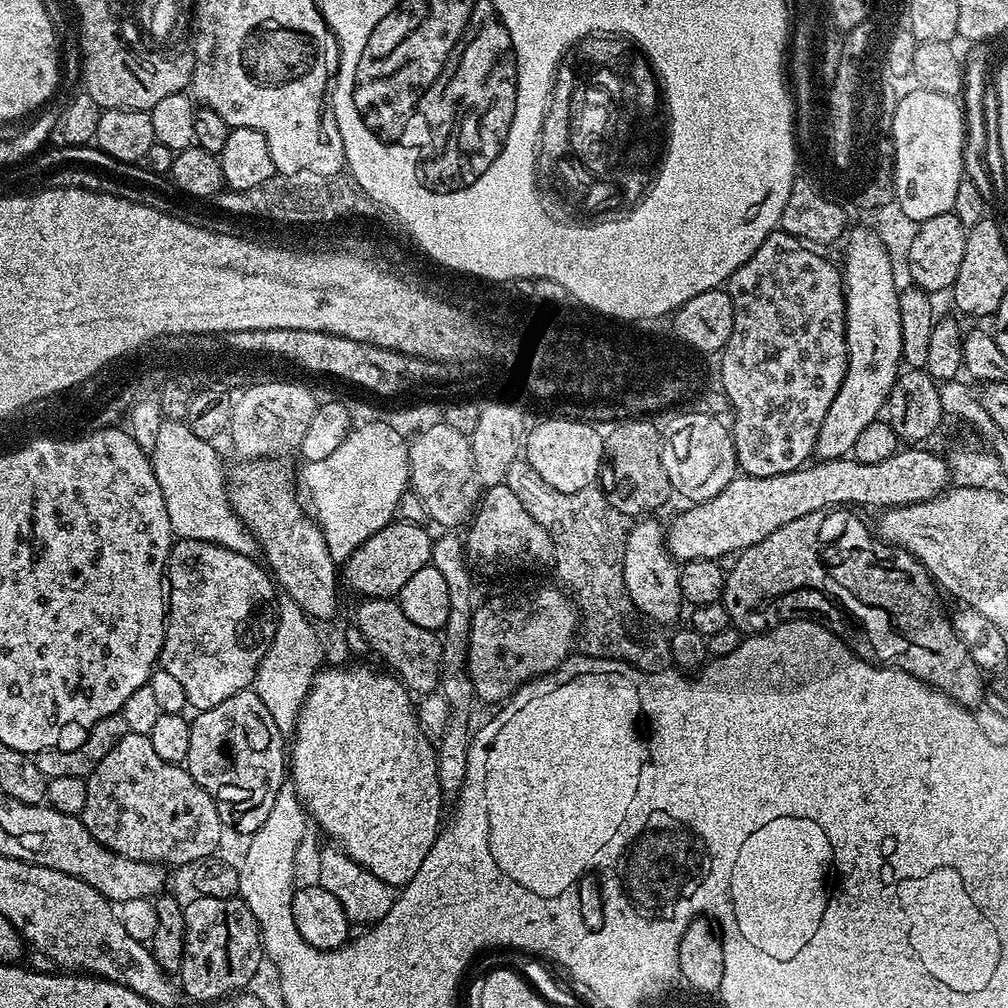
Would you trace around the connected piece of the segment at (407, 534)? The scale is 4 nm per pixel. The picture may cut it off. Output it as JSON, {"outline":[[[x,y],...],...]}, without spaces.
{"outline":[[[388,523],[362,542],[348,560],[343,562],[343,583],[345,580],[350,591],[361,592],[359,595],[364,598],[386,600],[399,597],[402,586],[410,582],[411,576],[432,563],[434,536],[426,529],[427,527],[418,524]]]}

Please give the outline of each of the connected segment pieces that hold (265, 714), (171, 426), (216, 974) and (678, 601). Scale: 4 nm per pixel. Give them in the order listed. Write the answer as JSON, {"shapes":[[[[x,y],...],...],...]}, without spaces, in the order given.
{"shapes":[[[[245,690],[218,702],[205,712],[197,711],[190,723],[188,773],[210,794],[225,829],[251,834],[266,822],[278,790],[286,784],[286,736],[278,730],[270,710],[255,690]]],[[[165,420],[161,426],[150,459],[166,498],[170,526],[179,539],[210,542],[252,556],[257,551],[258,541],[240,513],[232,507],[224,480],[224,464],[214,445],[194,434],[187,423]]],[[[197,895],[196,900],[184,904],[184,921],[186,934],[184,935],[184,960],[180,964],[178,983],[183,995],[192,1000],[222,1000],[237,995],[249,987],[248,983],[256,976],[260,968],[260,960],[265,959],[264,944],[260,941],[260,927],[250,914],[243,900],[237,897],[212,898]]],[[[640,518],[629,527],[628,545],[624,555],[624,581],[634,606],[645,621],[651,622],[653,625],[672,624],[679,618],[680,611],[686,608],[680,585],[680,569],[681,565],[673,560],[671,552],[666,547],[666,528],[663,523],[660,525],[656,518]]]]}

